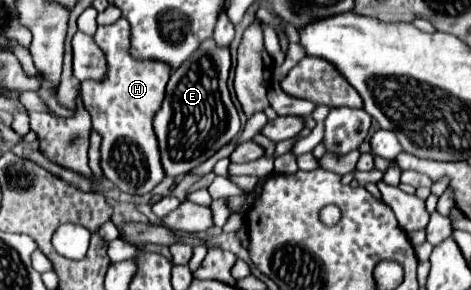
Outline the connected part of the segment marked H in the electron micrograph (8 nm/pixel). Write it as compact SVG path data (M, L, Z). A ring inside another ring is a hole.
M123 17L117 23L97 27L95 43L101 45L105 53L107 73L101 81L83 81L81 91L87 111L93 115L93 129L101 135L101 171L123 193L145 195L165 177L153 131L153 115L159 111L161 99L165 97L171 67L161 61L133 59L129 51L131 31Z

